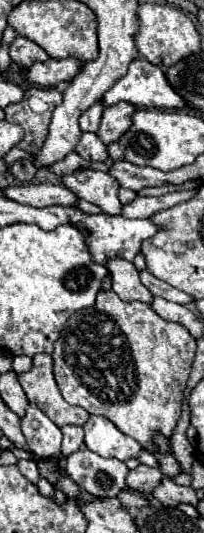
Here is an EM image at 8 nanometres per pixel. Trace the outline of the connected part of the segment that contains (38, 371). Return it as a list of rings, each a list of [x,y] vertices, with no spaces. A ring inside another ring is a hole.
[[[36,355],[32,361],[34,367],[28,373],[18,375],[28,401],[36,403],[58,427],[84,425],[90,415],[86,409],[66,403],[60,395],[52,375],[52,357]]]

